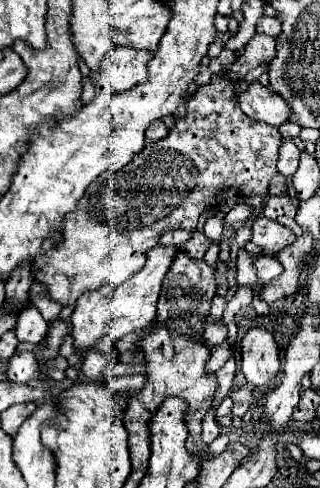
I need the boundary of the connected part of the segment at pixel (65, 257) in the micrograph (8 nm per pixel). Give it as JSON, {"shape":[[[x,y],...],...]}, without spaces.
{"shape":[[[212,76],[212,82],[206,84],[206,86],[200,86],[196,88],[196,92],[188,98],[188,104],[186,104],[186,116],[182,120],[176,120],[174,122],[174,128],[168,132],[168,138],[160,140],[160,142],[146,142],[146,146],[118,172],[104,172],[102,176],[96,178],[96,182],[90,184],[90,188],[84,192],[84,196],[78,200],[78,206],[76,210],[68,212],[60,224],[60,242],[54,242],[54,240],[44,240],[42,244],[42,254],[38,254],[32,262],[32,276],[34,276],[34,282],[40,282],[48,296],[54,300],[54,302],[60,302],[62,306],[72,306],[76,304],[76,300],[80,298],[80,294],[84,290],[96,290],[104,284],[122,284],[124,280],[128,280],[130,276],[134,276],[146,262],[146,252],[148,248],[152,248],[158,240],[160,240],[160,234],[162,232],[168,232],[168,230],[196,230],[196,222],[198,222],[198,216],[210,208],[210,206],[218,206],[222,204],[224,200],[232,198],[232,196],[264,196],[268,198],[268,180],[278,174],[276,170],[276,162],[278,162],[278,148],[280,148],[280,142],[282,142],[282,136],[278,132],[276,126],[268,126],[264,122],[250,122],[248,116],[244,116],[244,112],[240,112],[238,104],[232,102],[232,94],[234,94],[234,88],[236,84],[230,82],[230,80],[222,80],[220,76]]]}

